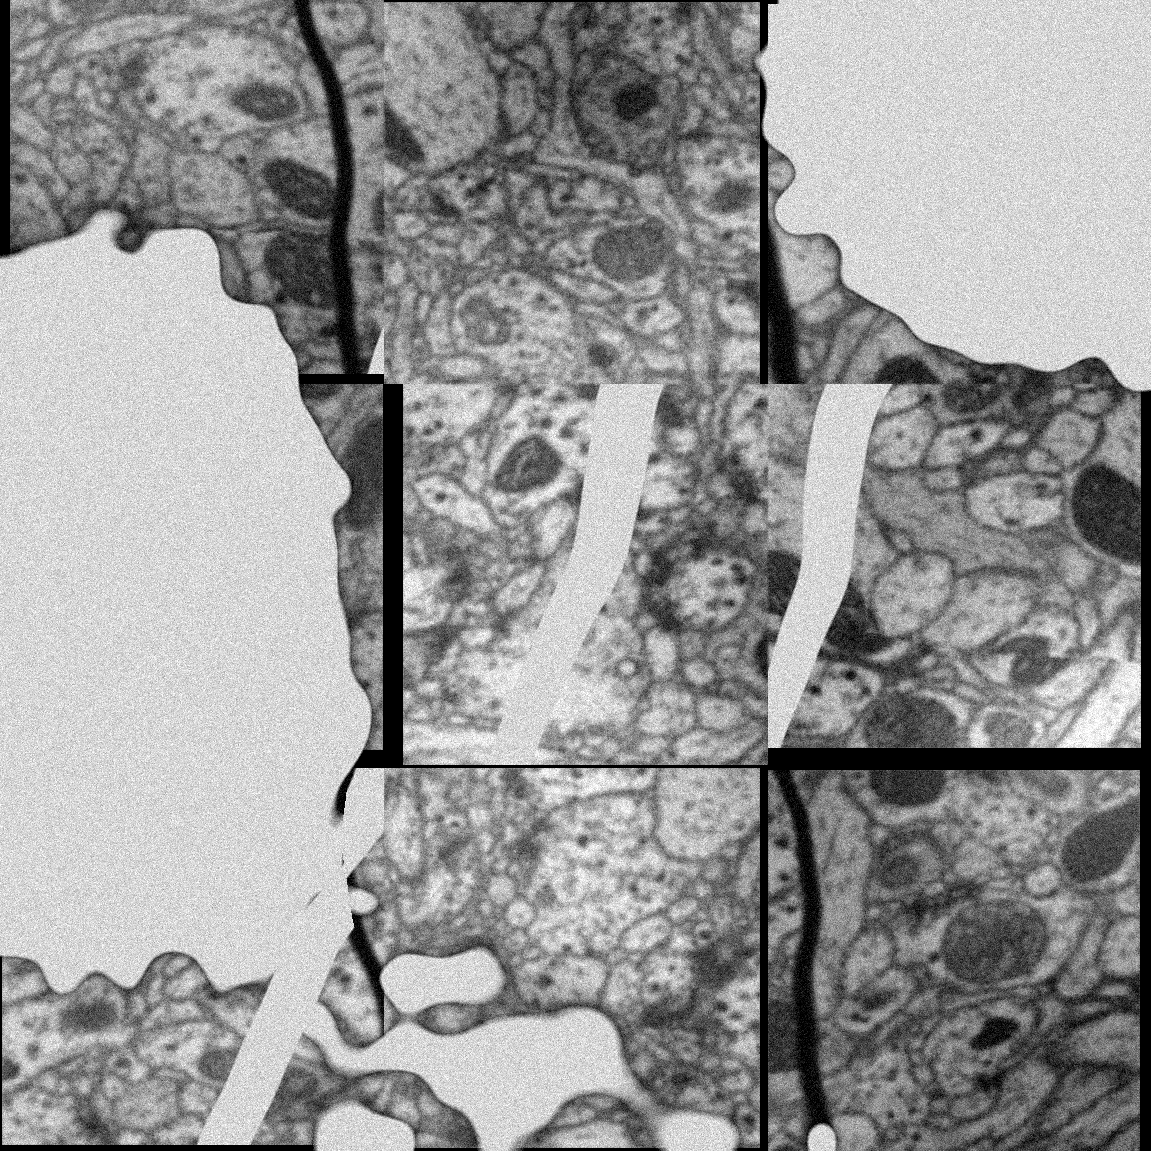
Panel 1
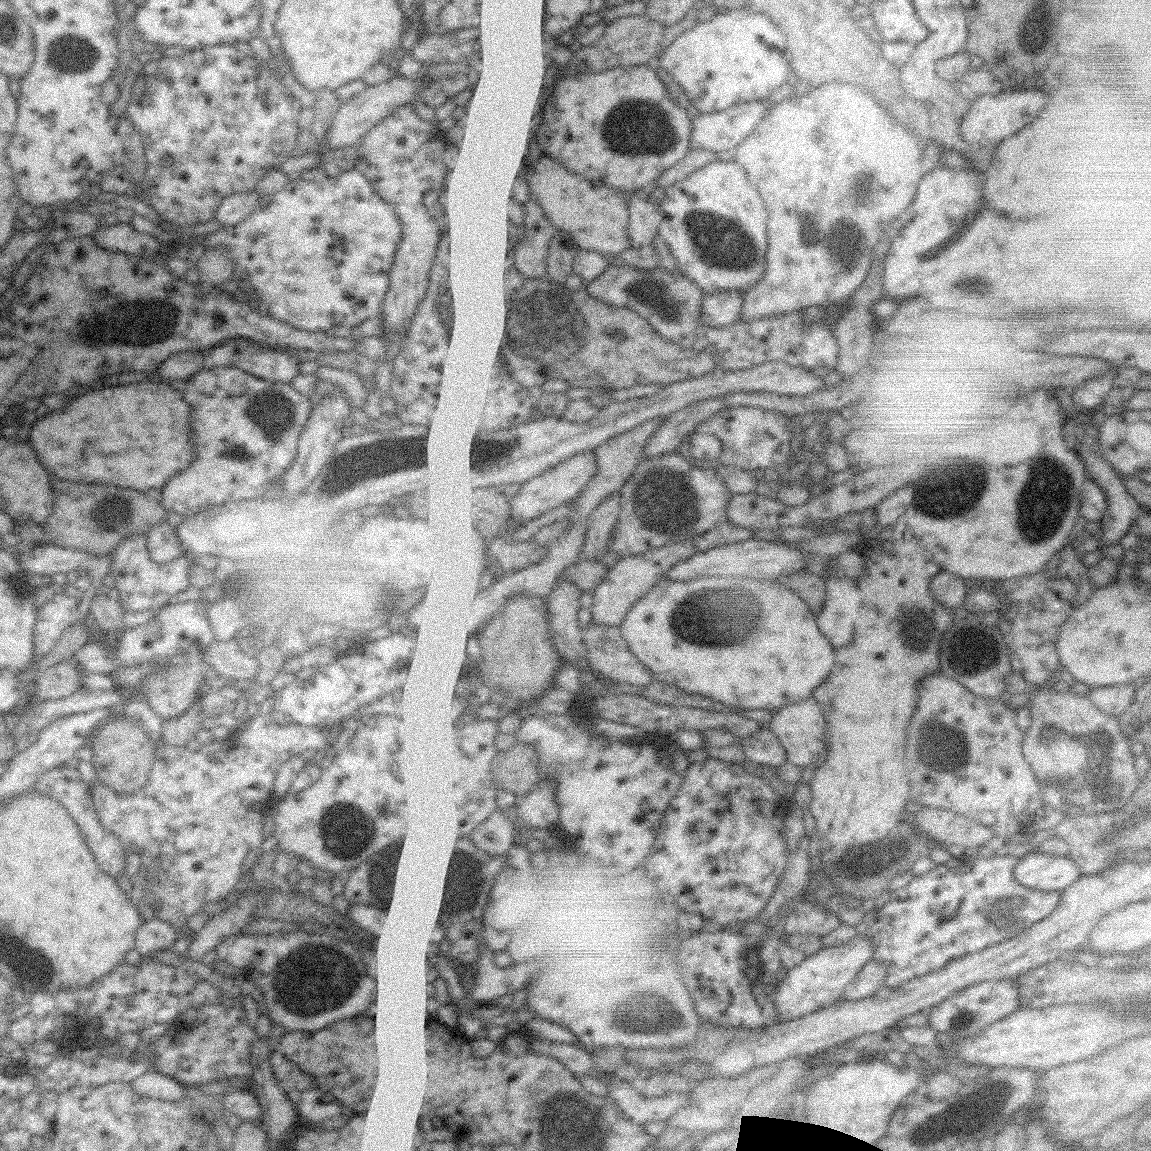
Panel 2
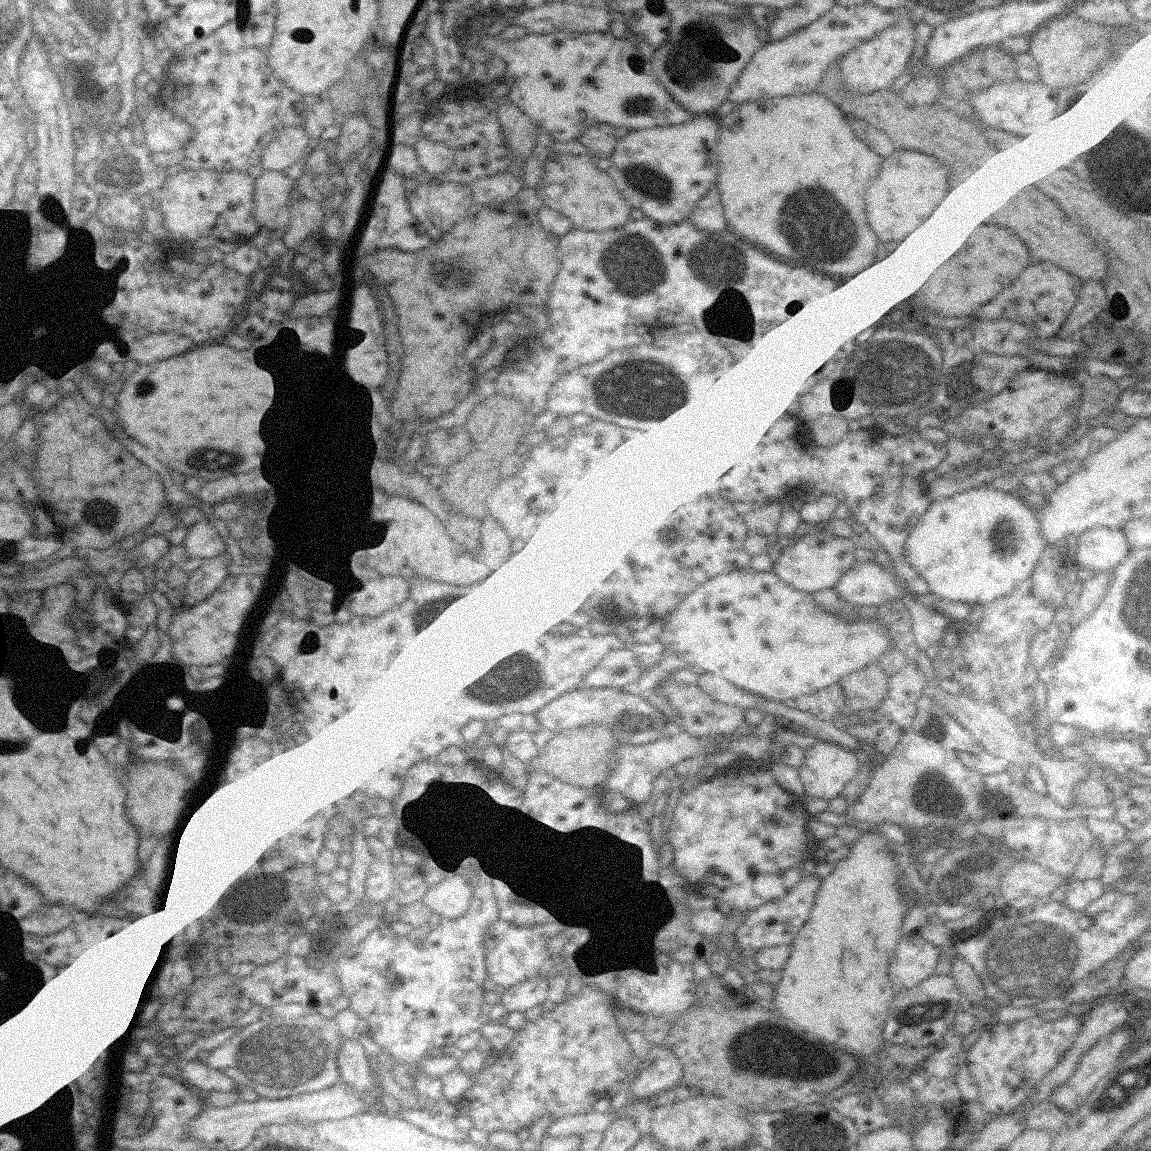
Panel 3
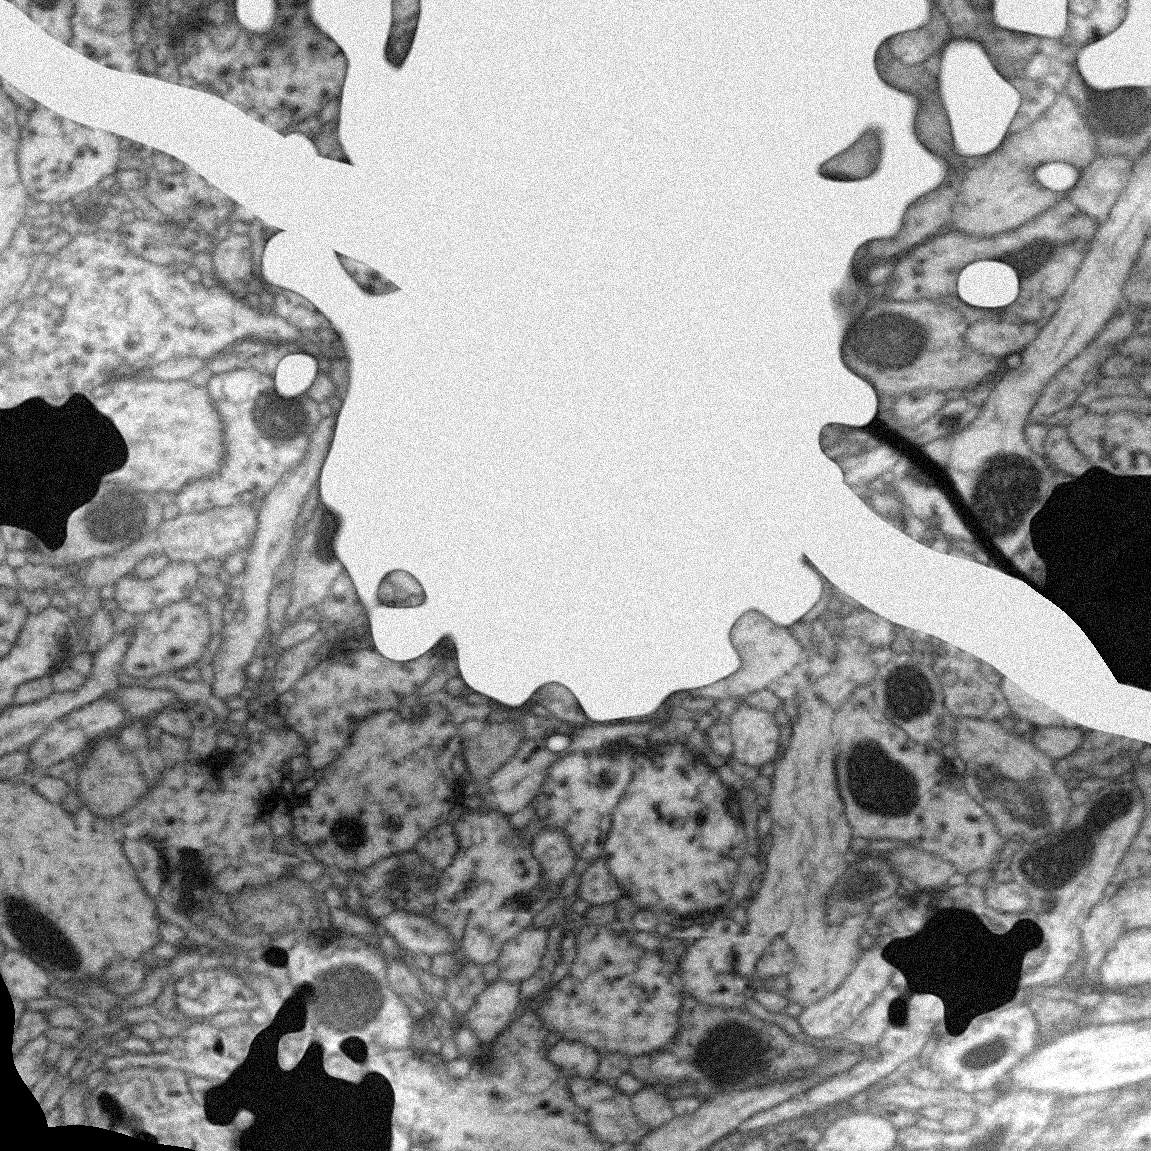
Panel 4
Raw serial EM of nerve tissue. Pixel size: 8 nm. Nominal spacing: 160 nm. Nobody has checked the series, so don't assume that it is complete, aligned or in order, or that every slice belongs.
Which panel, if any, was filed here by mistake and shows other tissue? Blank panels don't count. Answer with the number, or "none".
none

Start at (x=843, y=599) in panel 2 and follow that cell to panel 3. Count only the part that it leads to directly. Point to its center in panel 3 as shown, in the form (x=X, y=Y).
(x=866, y=584)

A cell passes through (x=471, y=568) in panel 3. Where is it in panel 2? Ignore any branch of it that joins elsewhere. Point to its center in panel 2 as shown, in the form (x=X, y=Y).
(x=407, y=554)

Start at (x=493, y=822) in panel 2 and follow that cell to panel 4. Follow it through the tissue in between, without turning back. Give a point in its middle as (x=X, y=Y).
(x=440, y=848)

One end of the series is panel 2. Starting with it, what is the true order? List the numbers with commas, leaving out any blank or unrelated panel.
2, 4, 1, 3

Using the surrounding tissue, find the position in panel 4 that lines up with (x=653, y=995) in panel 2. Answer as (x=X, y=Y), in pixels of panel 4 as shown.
(x=648, y=1004)

